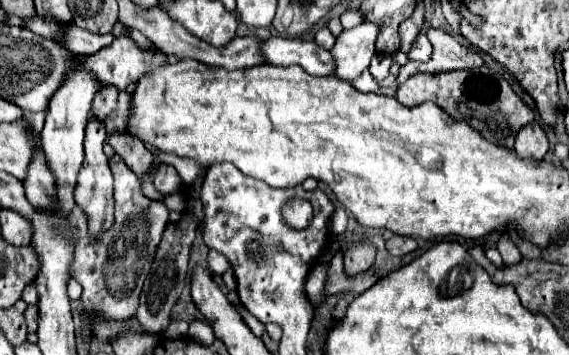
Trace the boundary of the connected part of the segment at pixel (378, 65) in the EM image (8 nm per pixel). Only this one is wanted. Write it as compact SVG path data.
M375 54L373 60L371 60L371 66L369 66L369 72L371 72L371 76L381 84L381 82L389 76L389 68L391 68L391 64L393 64L391 56Z

